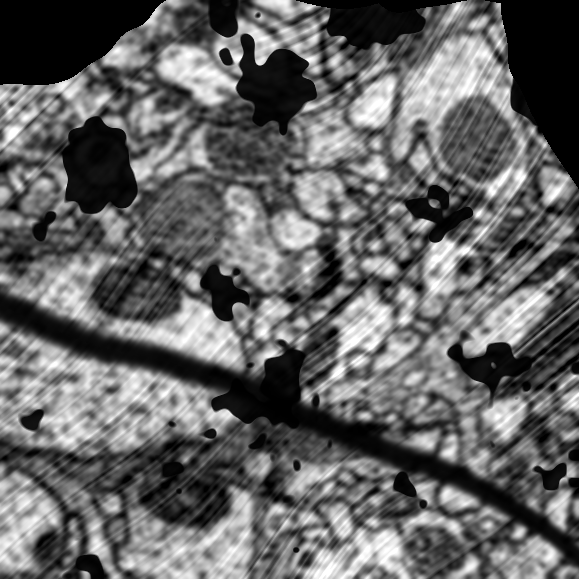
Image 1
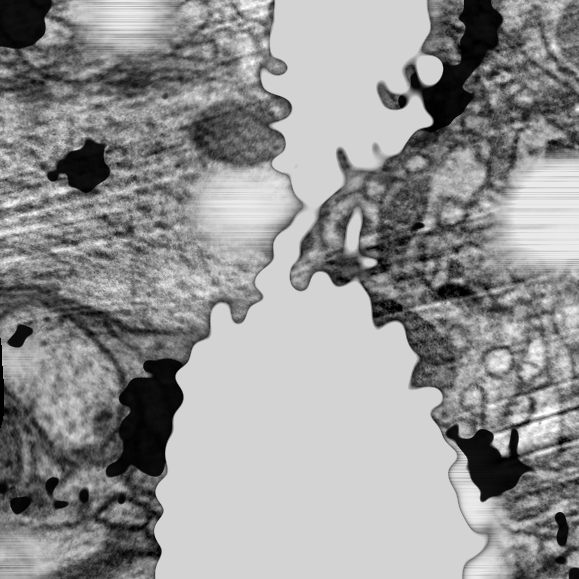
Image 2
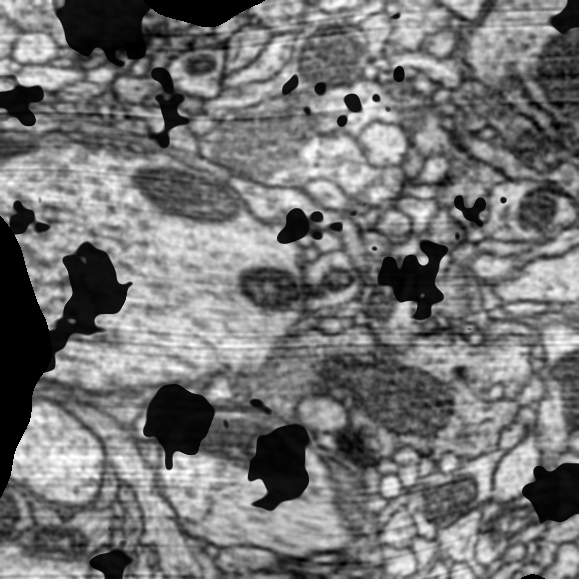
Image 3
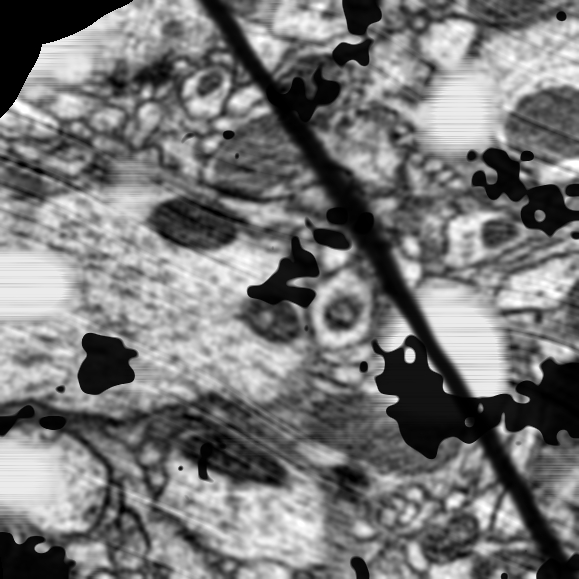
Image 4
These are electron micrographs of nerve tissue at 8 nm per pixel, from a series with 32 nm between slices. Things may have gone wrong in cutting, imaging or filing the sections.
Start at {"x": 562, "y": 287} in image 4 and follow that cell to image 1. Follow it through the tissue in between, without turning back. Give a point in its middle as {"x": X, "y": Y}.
{"x": 506, "y": 325}

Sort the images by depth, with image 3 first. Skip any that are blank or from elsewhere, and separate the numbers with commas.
3, 4, 2, 1

